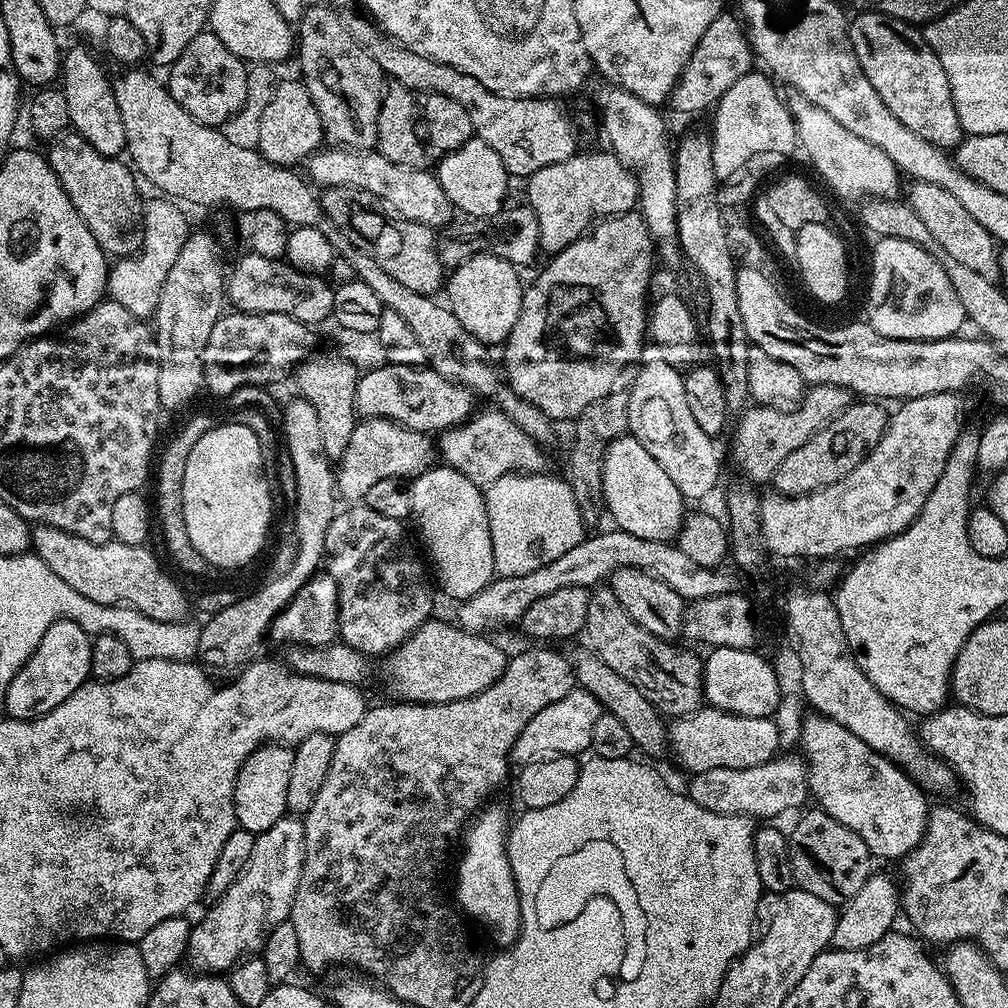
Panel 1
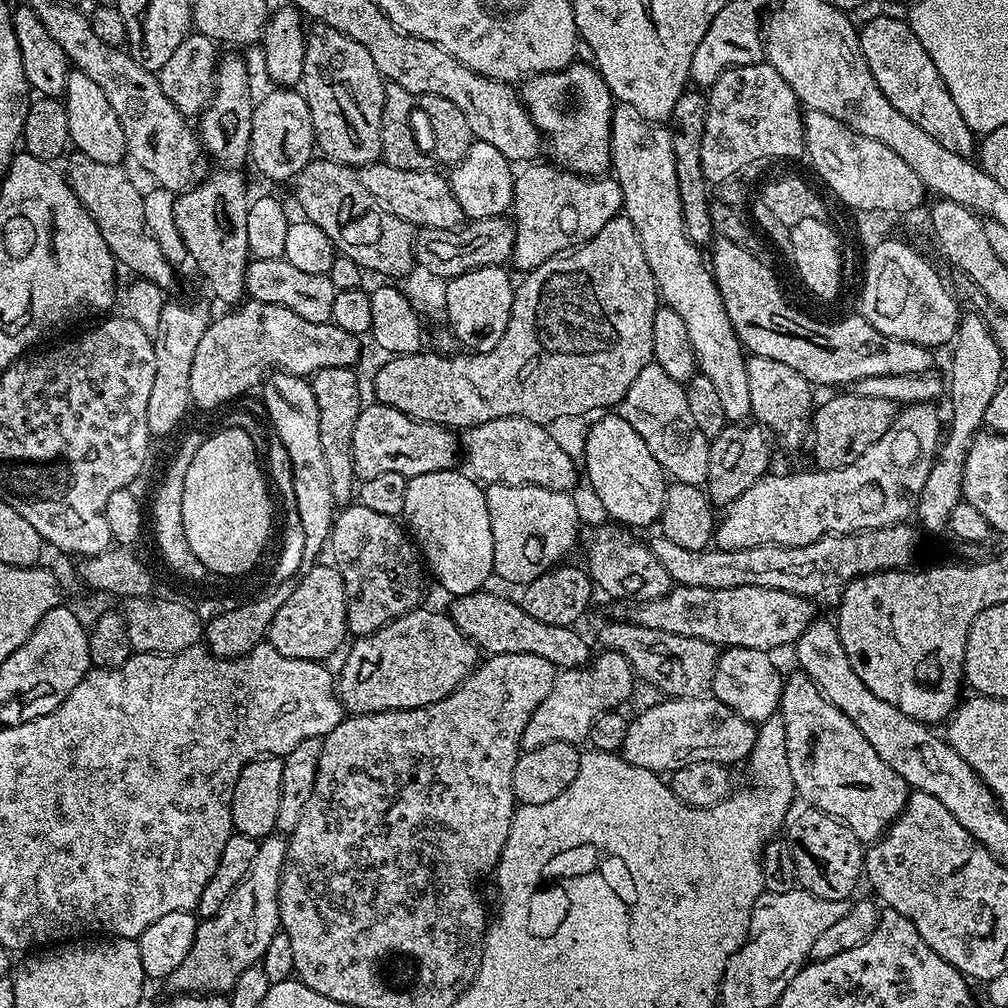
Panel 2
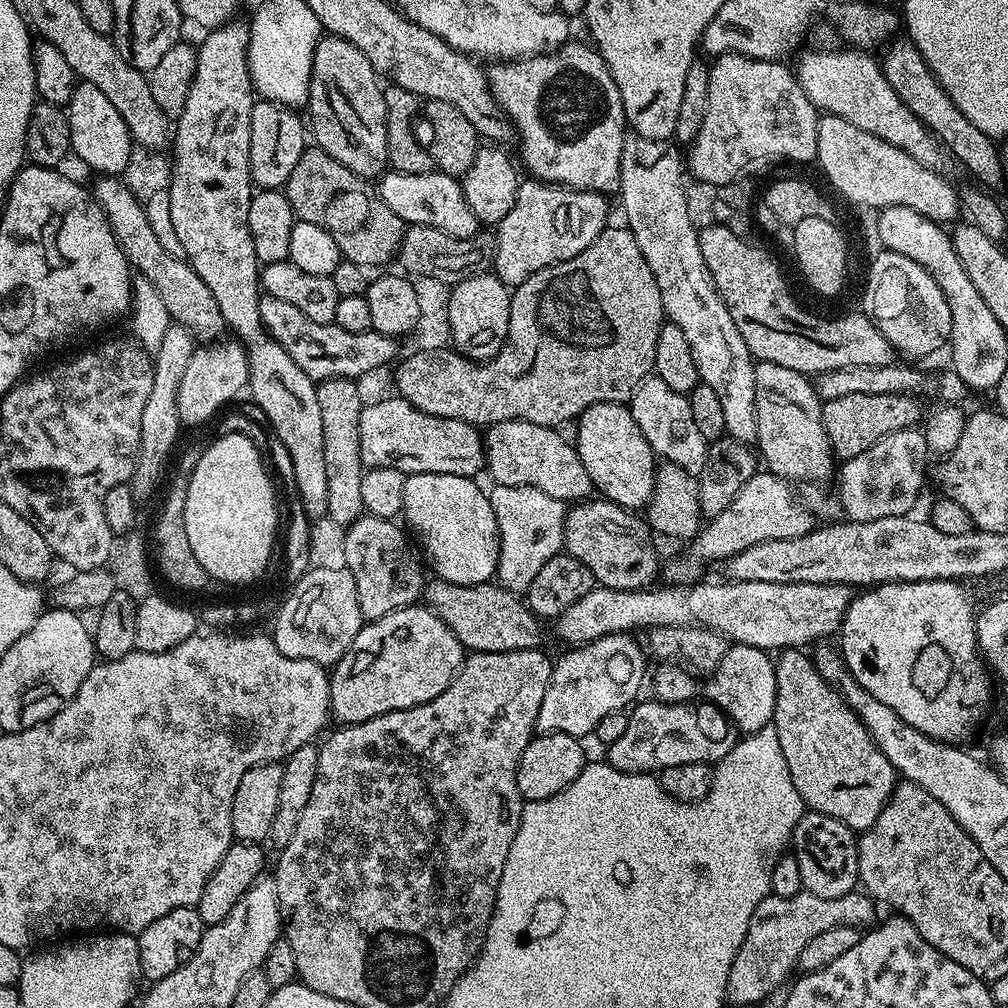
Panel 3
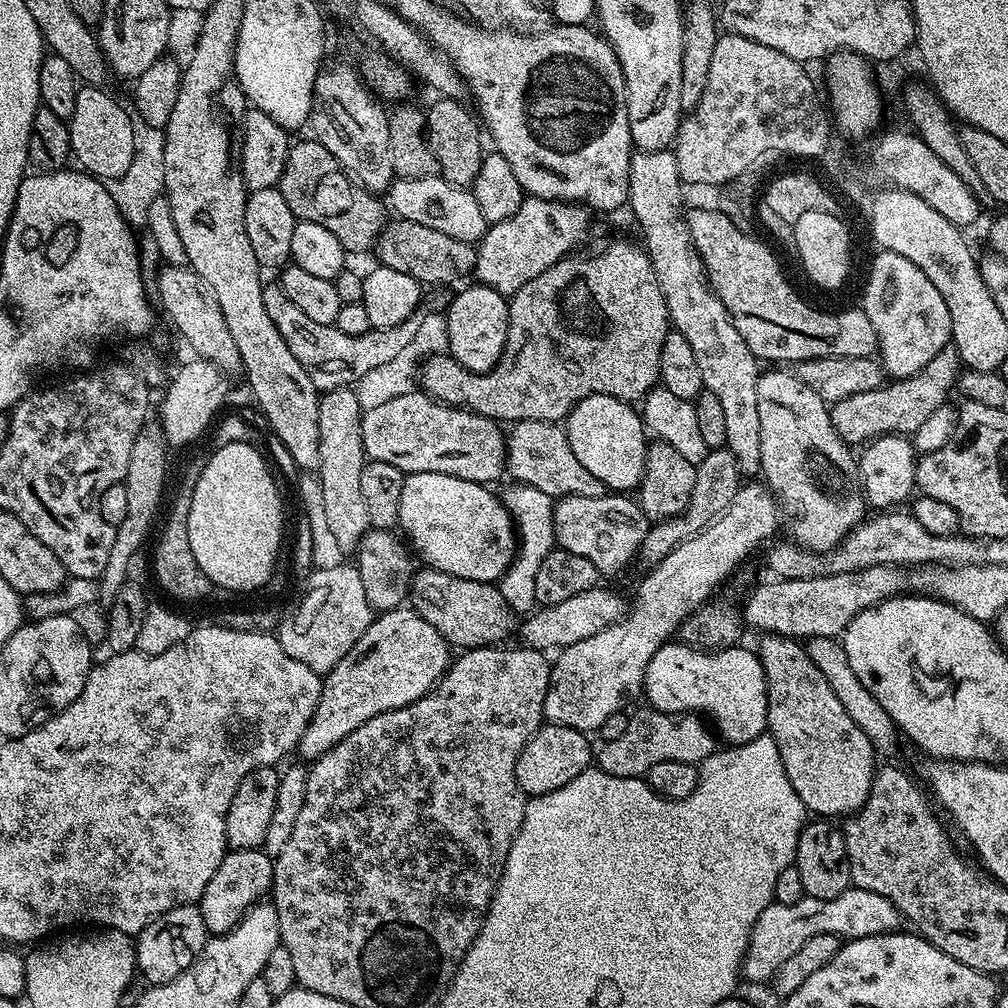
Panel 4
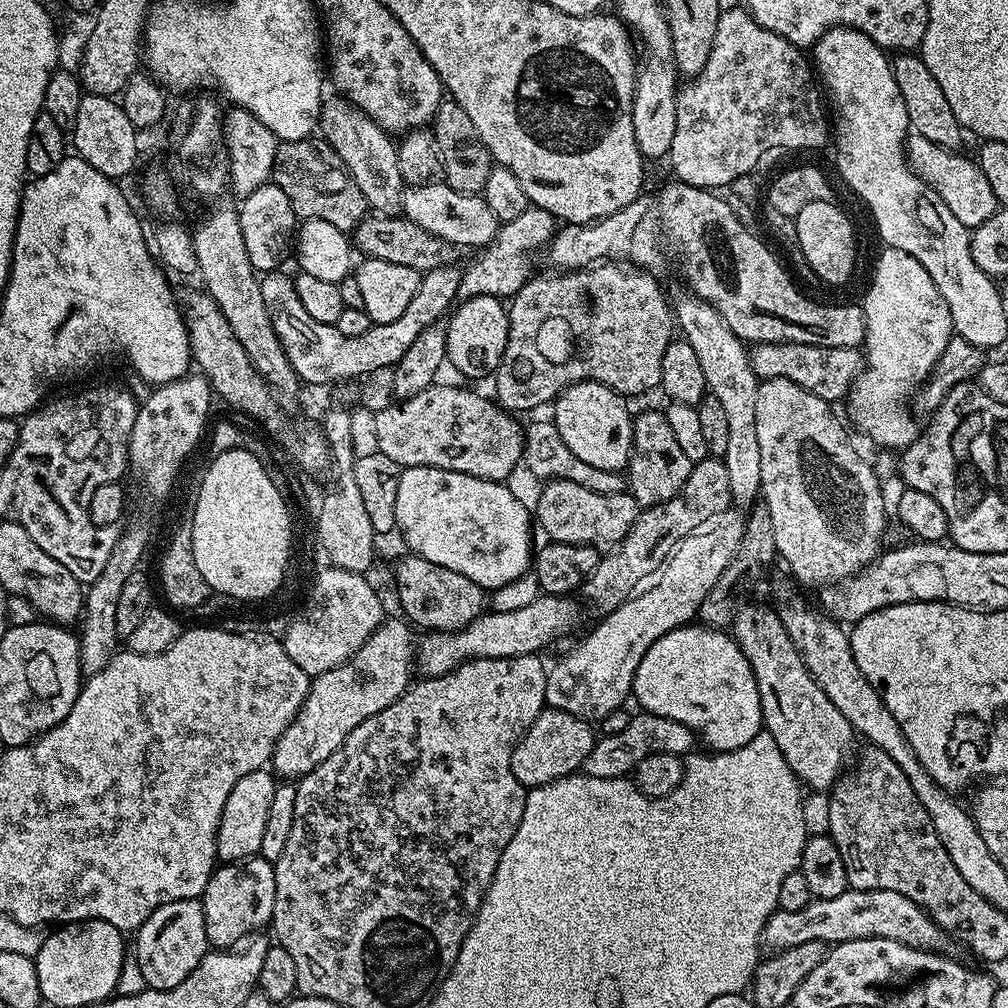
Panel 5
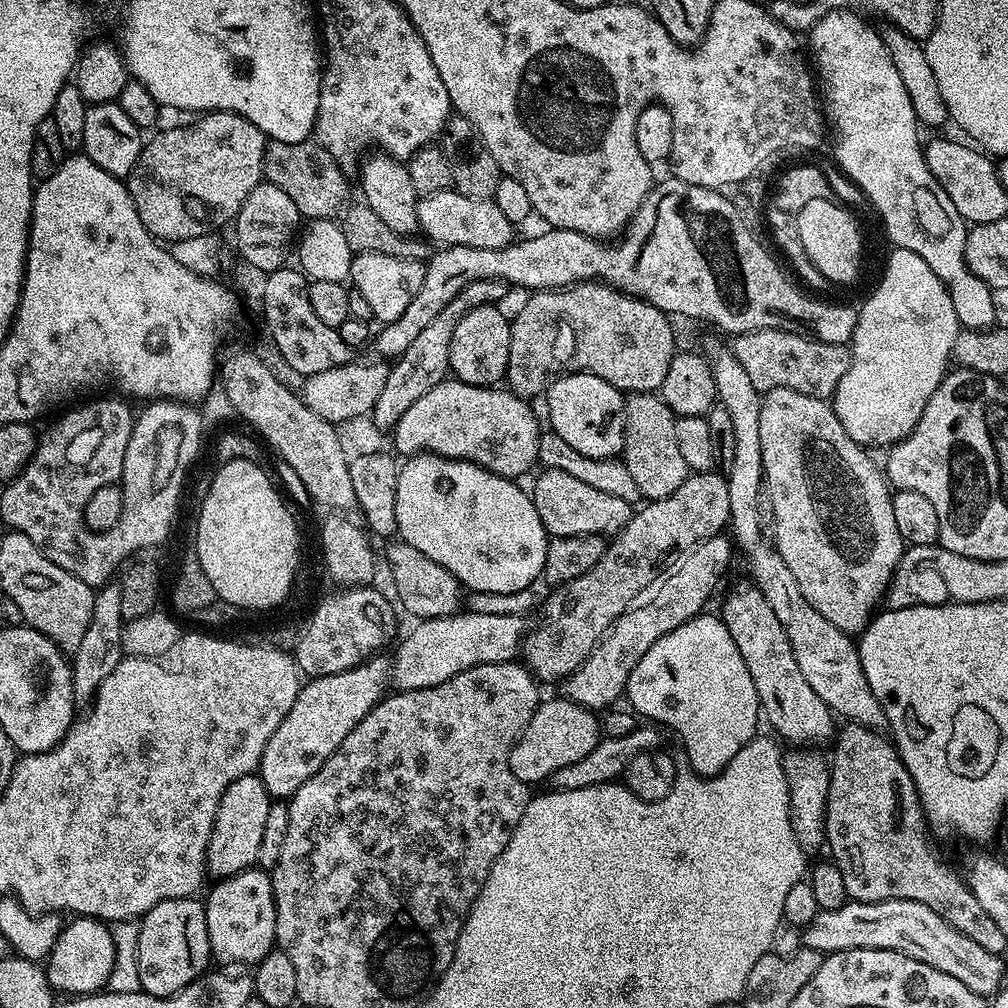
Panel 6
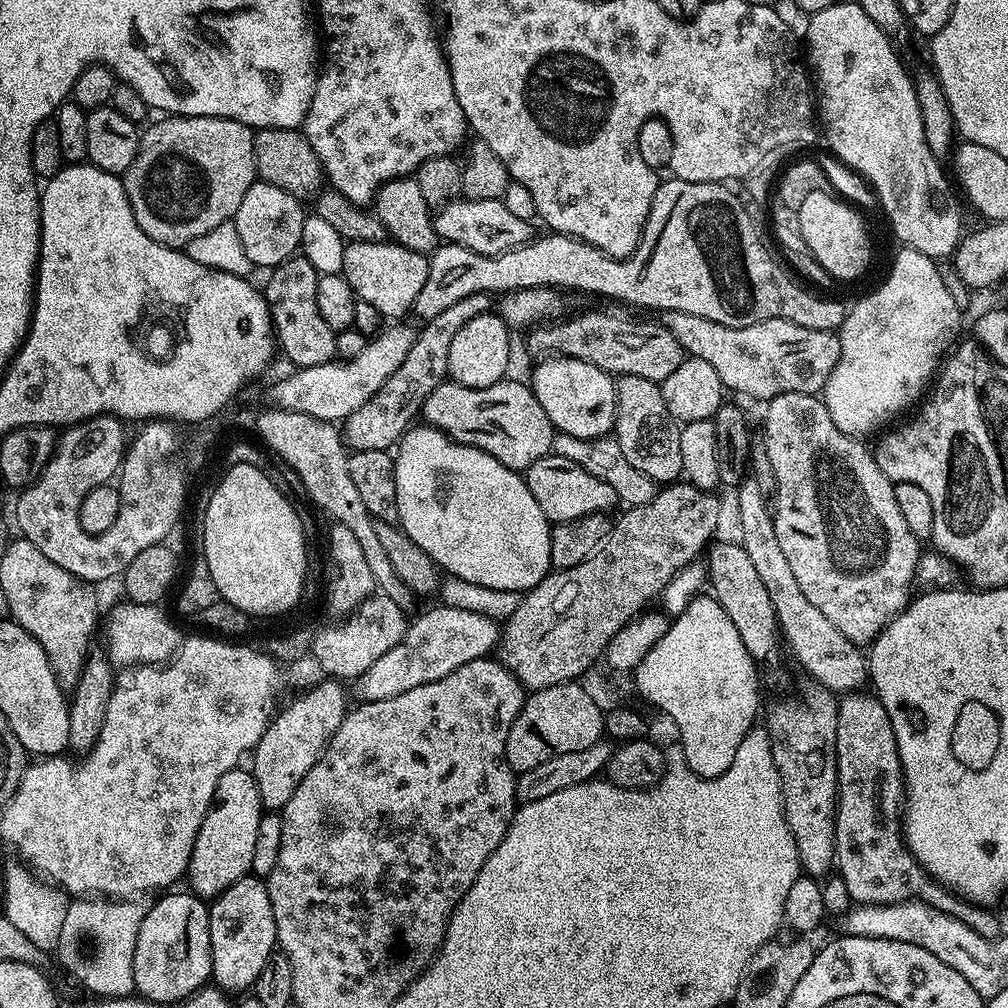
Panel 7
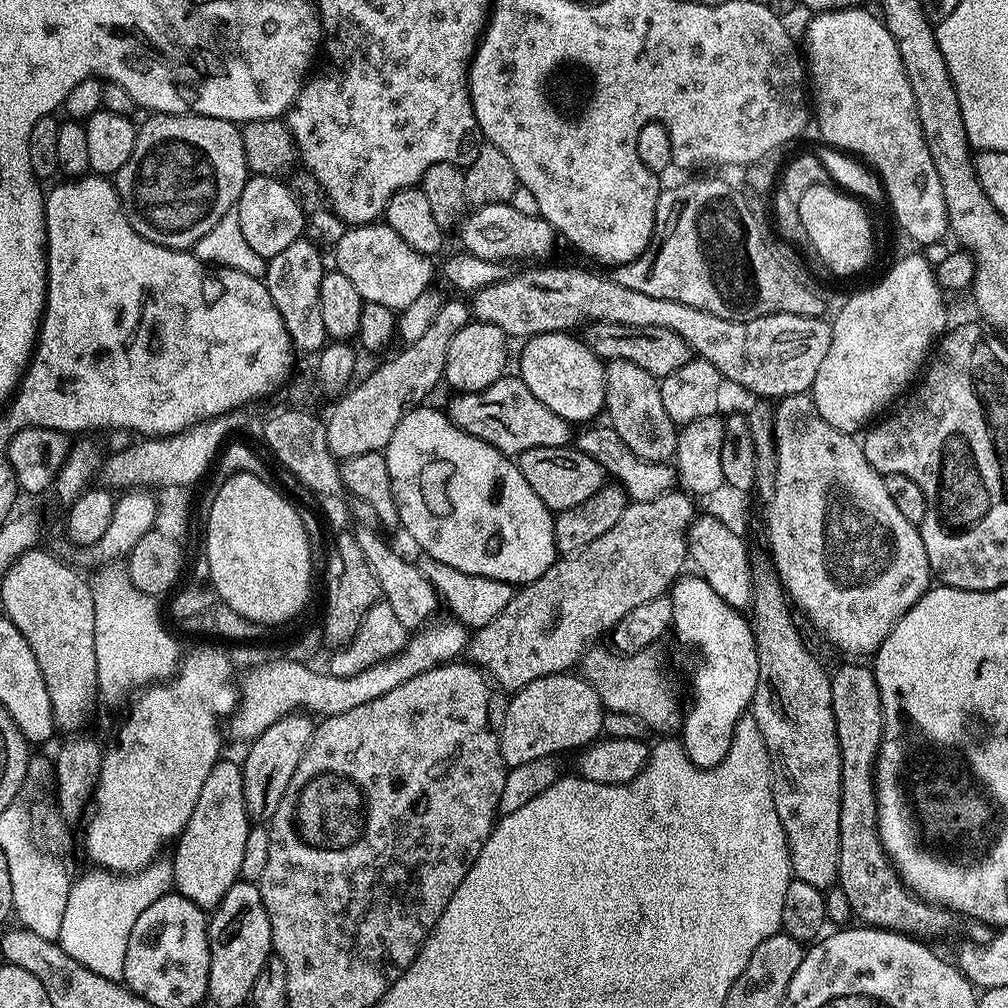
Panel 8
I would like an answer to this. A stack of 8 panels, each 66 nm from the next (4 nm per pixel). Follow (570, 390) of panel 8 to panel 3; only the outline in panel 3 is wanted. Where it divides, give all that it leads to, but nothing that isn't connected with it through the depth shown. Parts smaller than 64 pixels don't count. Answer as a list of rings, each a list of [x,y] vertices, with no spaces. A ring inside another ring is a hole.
[[[599,400],[580,413],[574,427],[576,453],[582,458],[582,466],[586,466],[586,474],[590,474],[593,489],[623,508],[643,509],[652,498],[658,457],[632,417],[631,407],[624,402]]]

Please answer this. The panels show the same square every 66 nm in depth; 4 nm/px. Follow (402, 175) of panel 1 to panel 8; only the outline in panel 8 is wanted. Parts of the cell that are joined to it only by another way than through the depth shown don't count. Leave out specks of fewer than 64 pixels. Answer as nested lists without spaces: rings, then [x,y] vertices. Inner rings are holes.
[[[509,202],[506,204],[482,204],[475,210],[469,211],[462,221],[462,227],[459,229],[460,240],[463,251],[472,256],[477,256],[483,260],[495,260],[497,262],[513,262],[512,260],[538,260],[540,262],[543,256],[548,256],[552,252],[552,247],[558,241],[558,233],[542,217],[522,214],[514,210],[514,206]]]

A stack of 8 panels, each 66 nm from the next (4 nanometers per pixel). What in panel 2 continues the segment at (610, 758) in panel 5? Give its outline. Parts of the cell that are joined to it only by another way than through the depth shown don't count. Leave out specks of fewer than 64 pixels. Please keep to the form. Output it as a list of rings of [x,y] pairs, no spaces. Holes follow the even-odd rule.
[[[709,694],[698,698],[684,698],[674,700],[661,699],[661,704],[652,704],[645,712],[634,715],[628,721],[626,742],[620,747],[619,755],[623,756],[630,766],[638,766],[642,770],[650,770],[657,774],[671,774],[682,770],[682,766],[690,766],[690,762],[718,762],[725,766],[733,766],[747,761],[756,745],[758,728],[755,723],[742,718],[730,706],[717,700],[715,695]]]

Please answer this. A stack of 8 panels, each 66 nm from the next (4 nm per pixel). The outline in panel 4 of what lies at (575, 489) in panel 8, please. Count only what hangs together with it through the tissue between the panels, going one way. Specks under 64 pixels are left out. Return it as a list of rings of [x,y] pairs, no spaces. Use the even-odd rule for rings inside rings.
[[[628,494],[562,496],[555,501],[552,513],[557,545],[570,554],[590,558],[597,573],[604,575],[605,572],[608,576],[622,571],[632,559],[637,559],[650,527],[648,515]]]

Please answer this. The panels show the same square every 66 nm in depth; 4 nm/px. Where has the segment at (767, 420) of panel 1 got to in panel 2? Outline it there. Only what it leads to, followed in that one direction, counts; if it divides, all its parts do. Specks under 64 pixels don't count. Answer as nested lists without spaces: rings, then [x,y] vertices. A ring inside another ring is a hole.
[[[732,422],[718,434],[709,446],[709,474],[706,491],[716,506],[727,506],[738,499],[754,482],[769,471],[772,448],[768,445],[769,433],[756,422]]]

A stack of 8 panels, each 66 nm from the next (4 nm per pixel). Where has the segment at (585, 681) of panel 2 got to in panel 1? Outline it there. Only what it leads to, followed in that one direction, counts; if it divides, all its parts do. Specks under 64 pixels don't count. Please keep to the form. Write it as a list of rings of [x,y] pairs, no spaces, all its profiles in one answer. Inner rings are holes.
[[[573,687],[558,702],[546,706],[529,722],[526,730],[518,738],[518,742],[512,748],[511,759],[517,760],[517,765],[523,766],[532,763],[533,760],[542,760],[550,756],[579,757],[579,752],[587,753],[592,747],[592,735],[594,734],[594,722],[598,722],[602,709],[594,694],[585,692],[583,688]]]

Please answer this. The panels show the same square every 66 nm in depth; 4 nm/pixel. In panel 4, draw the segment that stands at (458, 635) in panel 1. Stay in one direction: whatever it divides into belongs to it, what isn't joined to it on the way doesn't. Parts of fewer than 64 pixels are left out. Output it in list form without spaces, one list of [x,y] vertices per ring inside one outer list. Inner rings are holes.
[[[411,606],[379,613],[370,622],[366,634],[354,642],[350,654],[323,677],[318,706],[298,745],[299,759],[316,760],[326,754],[346,734],[358,730],[362,722],[390,710],[398,710],[421,700],[436,687],[450,667],[450,645]]]

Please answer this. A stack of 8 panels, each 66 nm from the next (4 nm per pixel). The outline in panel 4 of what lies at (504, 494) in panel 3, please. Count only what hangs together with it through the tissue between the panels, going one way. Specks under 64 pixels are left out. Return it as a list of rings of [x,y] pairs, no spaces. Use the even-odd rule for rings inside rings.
[[[516,482],[511,486],[513,488],[502,492],[502,499],[508,507],[508,513],[518,518],[518,547],[512,558],[512,565],[500,577],[498,587],[513,612],[528,614],[537,607],[534,586],[538,582],[538,569],[542,566],[542,561],[546,559],[546,554],[550,554],[552,549],[557,547],[552,513],[554,500],[553,497],[529,484]]]

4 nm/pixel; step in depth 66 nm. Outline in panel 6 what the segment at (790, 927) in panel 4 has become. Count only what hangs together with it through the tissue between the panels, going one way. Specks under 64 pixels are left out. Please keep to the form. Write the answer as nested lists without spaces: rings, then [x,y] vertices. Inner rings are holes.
[[[848,900],[837,908],[817,912],[803,925],[802,932],[803,947],[812,948],[821,954],[841,952],[847,948],[886,948],[904,952],[958,978],[963,984],[970,986],[970,990],[985,998],[998,992],[1005,983],[1005,957],[1001,953],[980,946],[974,938],[942,918],[942,914],[930,910],[930,906],[917,900]]]

